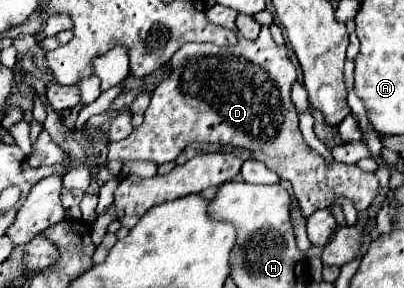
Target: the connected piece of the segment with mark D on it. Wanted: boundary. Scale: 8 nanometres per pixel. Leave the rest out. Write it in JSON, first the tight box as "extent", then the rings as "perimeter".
{"extent":[108,26,380,218],"perimeter":[[[268,26],[262,28],[256,40],[246,40],[238,36],[236,46],[218,46],[218,48],[182,46],[170,58],[170,68],[172,72],[168,80],[164,80],[152,94],[152,102],[144,114],[144,122],[136,126],[128,138],[108,144],[110,160],[150,160],[154,164],[164,164],[176,160],[176,156],[192,142],[210,142],[210,144],[218,142],[252,150],[252,158],[264,162],[280,178],[290,180],[304,218],[308,218],[320,208],[328,208],[330,204],[334,204],[336,194],[350,198],[358,212],[366,210],[378,196],[380,182],[376,174],[362,172],[356,164],[348,166],[334,162],[328,168],[322,156],[312,152],[312,148],[304,142],[302,132],[298,128],[298,114],[290,100],[290,92],[296,82],[296,68],[288,58],[286,46],[274,44]]]}

